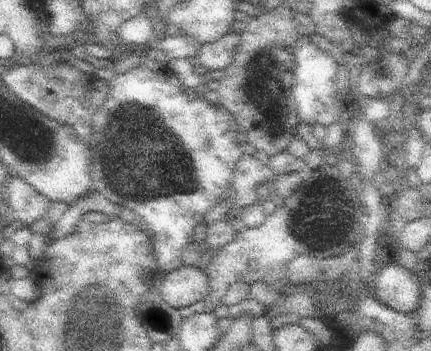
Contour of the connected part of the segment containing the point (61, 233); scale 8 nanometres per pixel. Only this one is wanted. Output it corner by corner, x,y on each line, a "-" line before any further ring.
88,190
84,196
78,198
78,202
74,202
66,210
66,214
62,214
62,218
56,222
54,230
48,234
48,242
56,242
56,240
62,240
66,236
72,236
76,232
80,216
86,214
86,212
102,212
102,214
108,214
110,218
114,218
116,212
118,212
118,208
120,206
114,204
114,202
110,202
104,194

